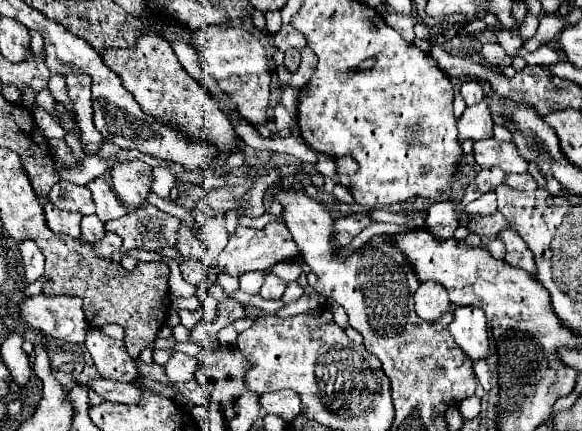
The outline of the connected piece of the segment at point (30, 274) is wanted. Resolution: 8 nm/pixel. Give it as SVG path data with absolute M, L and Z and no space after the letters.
M24 239L18 249L22 253L22 263L26 269L26 283L32 283L44 273L44 255L32 239Z

